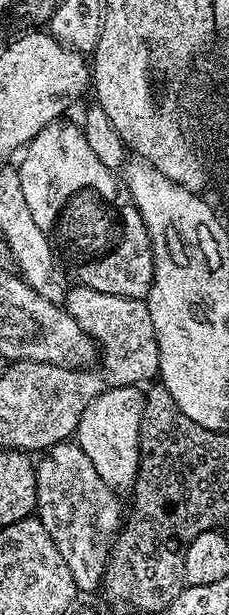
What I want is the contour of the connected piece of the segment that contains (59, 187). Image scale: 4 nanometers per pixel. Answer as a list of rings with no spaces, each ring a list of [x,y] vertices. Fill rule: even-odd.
[[[67,119],[49,123],[22,150],[17,162],[21,191],[25,191],[25,204],[37,223],[37,227],[51,225],[51,217],[55,217],[55,209],[63,205],[63,197],[71,193],[71,189],[79,189],[79,185],[95,185],[95,189],[103,189],[103,193],[111,193],[111,185],[117,180],[116,174],[97,154],[90,149],[82,128],[78,124],[70,125]]]

